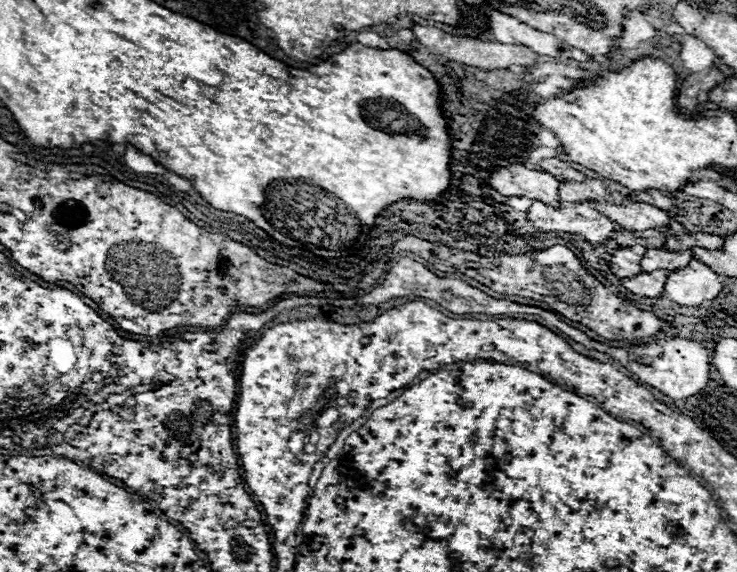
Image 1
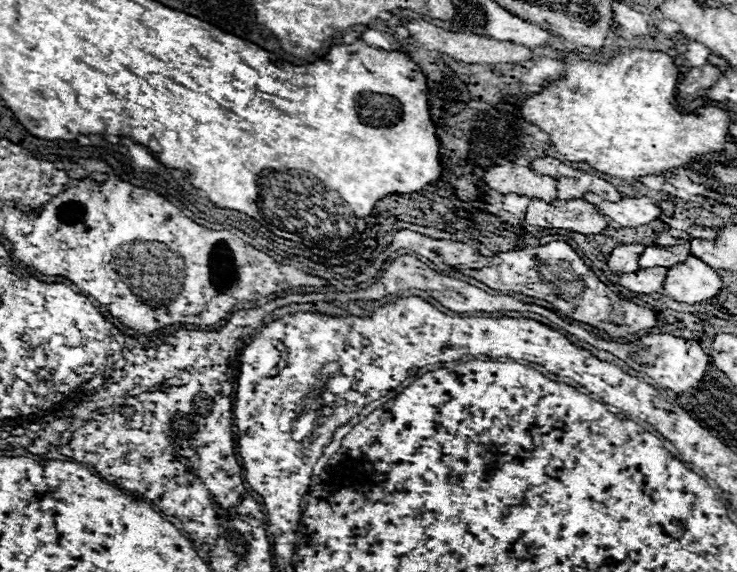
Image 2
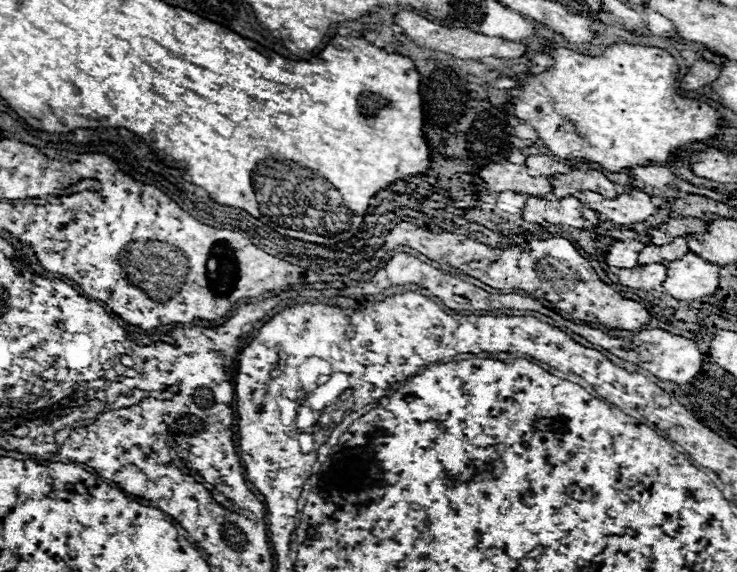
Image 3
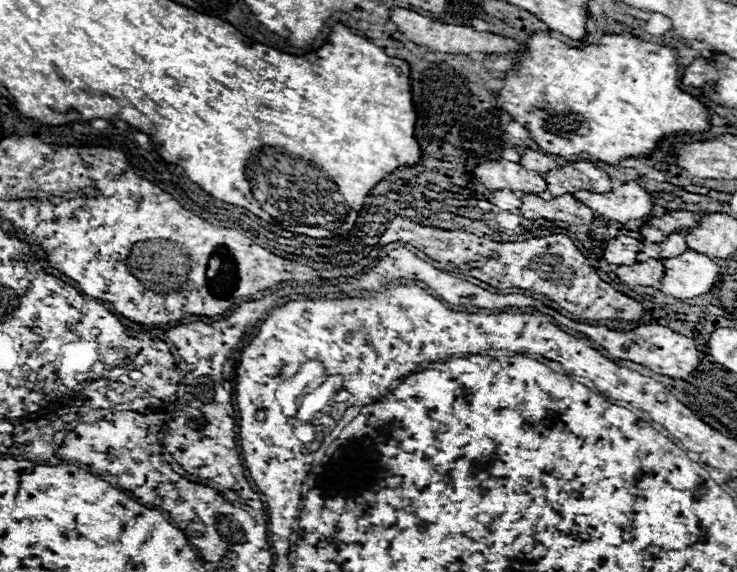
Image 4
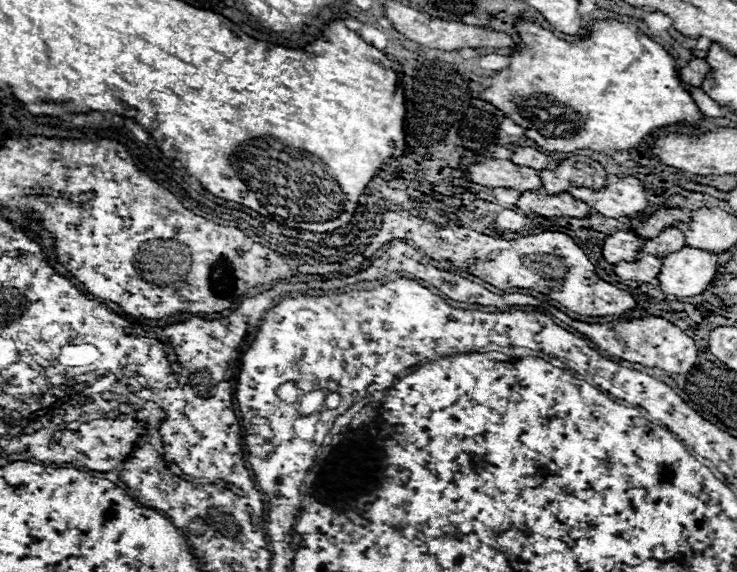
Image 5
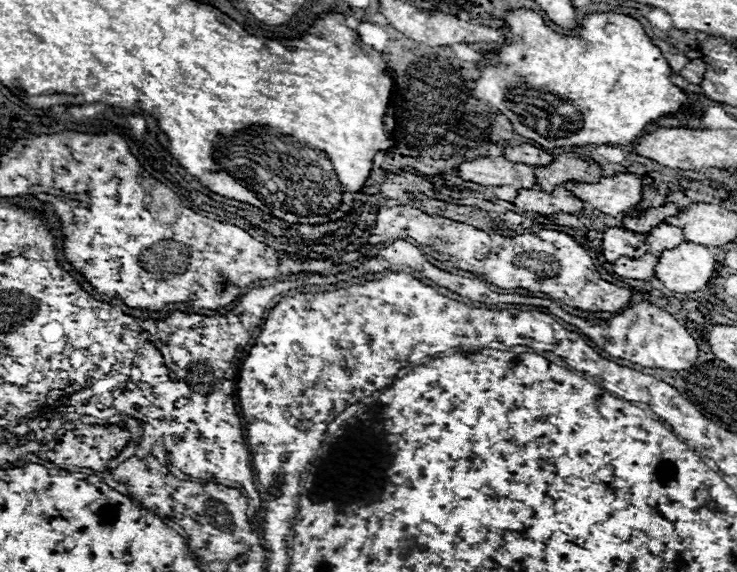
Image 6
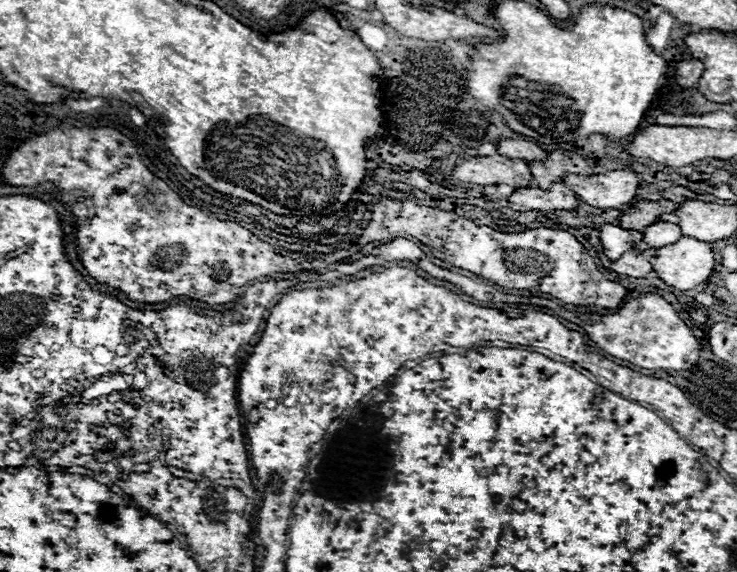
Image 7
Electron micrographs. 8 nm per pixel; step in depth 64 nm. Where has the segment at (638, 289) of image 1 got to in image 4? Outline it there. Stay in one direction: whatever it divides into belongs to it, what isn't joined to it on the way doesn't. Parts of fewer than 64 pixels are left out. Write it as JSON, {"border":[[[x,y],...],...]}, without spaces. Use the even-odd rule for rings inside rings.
{"border":[[[638,262],[634,266],[616,266],[614,274],[624,284],[636,284],[636,286],[658,286],[664,278],[664,266],[662,262]]]}

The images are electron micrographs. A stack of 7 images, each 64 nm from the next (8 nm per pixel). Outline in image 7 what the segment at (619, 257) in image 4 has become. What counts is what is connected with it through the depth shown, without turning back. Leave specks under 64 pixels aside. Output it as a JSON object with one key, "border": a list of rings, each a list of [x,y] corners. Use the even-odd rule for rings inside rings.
{"border":[[[604,224],[600,230],[600,240],[604,246],[604,254],[614,262],[624,252],[632,252],[634,242],[640,242],[642,234],[636,230],[624,230],[614,224]]]}

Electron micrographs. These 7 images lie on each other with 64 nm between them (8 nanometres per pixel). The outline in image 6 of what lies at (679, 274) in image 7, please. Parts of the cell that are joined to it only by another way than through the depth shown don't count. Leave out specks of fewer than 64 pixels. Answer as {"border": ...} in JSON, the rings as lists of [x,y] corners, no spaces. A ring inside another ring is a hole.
{"border":[[[682,242],[674,250],[664,250],[658,258],[656,278],[676,294],[702,290],[716,268],[714,254],[698,244]]]}

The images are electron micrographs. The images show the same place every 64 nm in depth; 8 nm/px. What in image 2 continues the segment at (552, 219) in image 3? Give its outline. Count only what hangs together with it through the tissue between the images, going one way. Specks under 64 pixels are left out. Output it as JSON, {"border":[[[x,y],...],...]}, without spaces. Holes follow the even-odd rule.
{"border":[[[534,198],[528,206],[526,222],[540,228],[562,228],[584,236],[602,234],[608,226],[608,220],[586,200],[558,200],[556,204],[546,204]]]}

